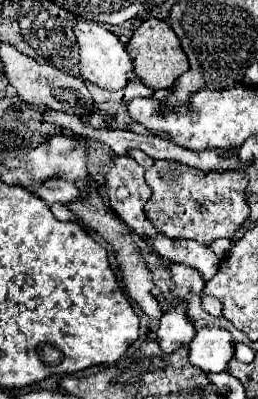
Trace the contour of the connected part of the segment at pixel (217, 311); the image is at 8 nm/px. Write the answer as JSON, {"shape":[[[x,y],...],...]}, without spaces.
{"shape":[[[204,296],[204,298],[202,298],[202,308],[204,308],[204,312],[208,312],[210,316],[216,316],[216,318],[222,316],[222,306],[220,306],[218,298]]]}

